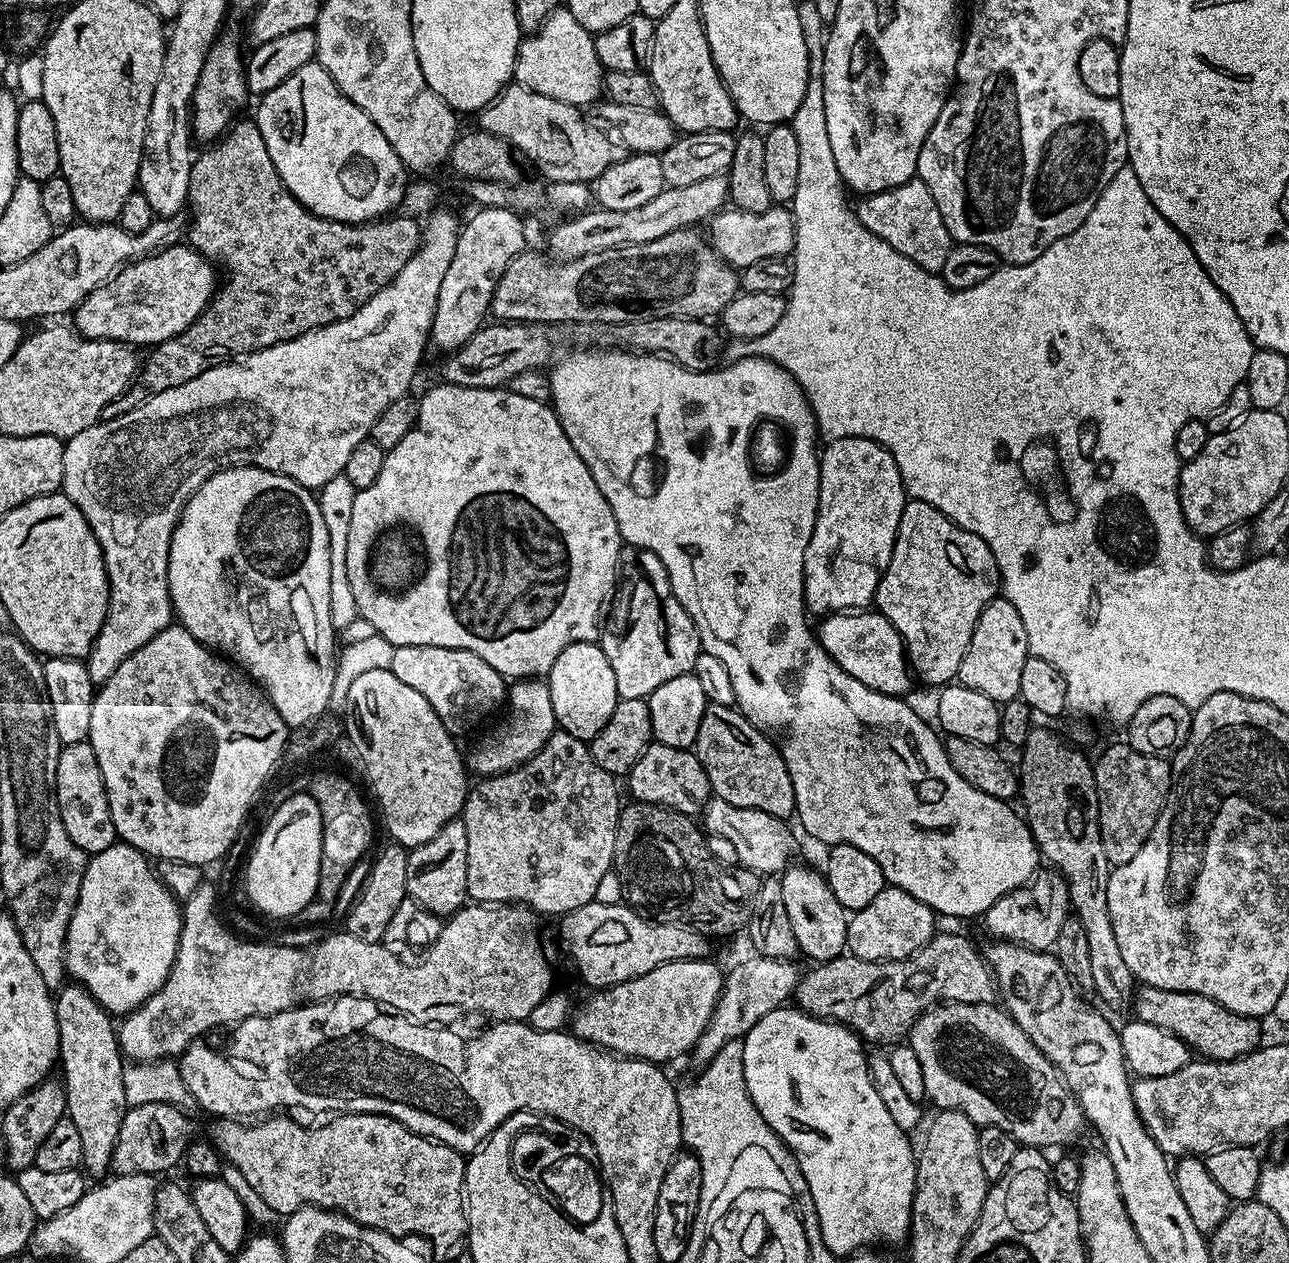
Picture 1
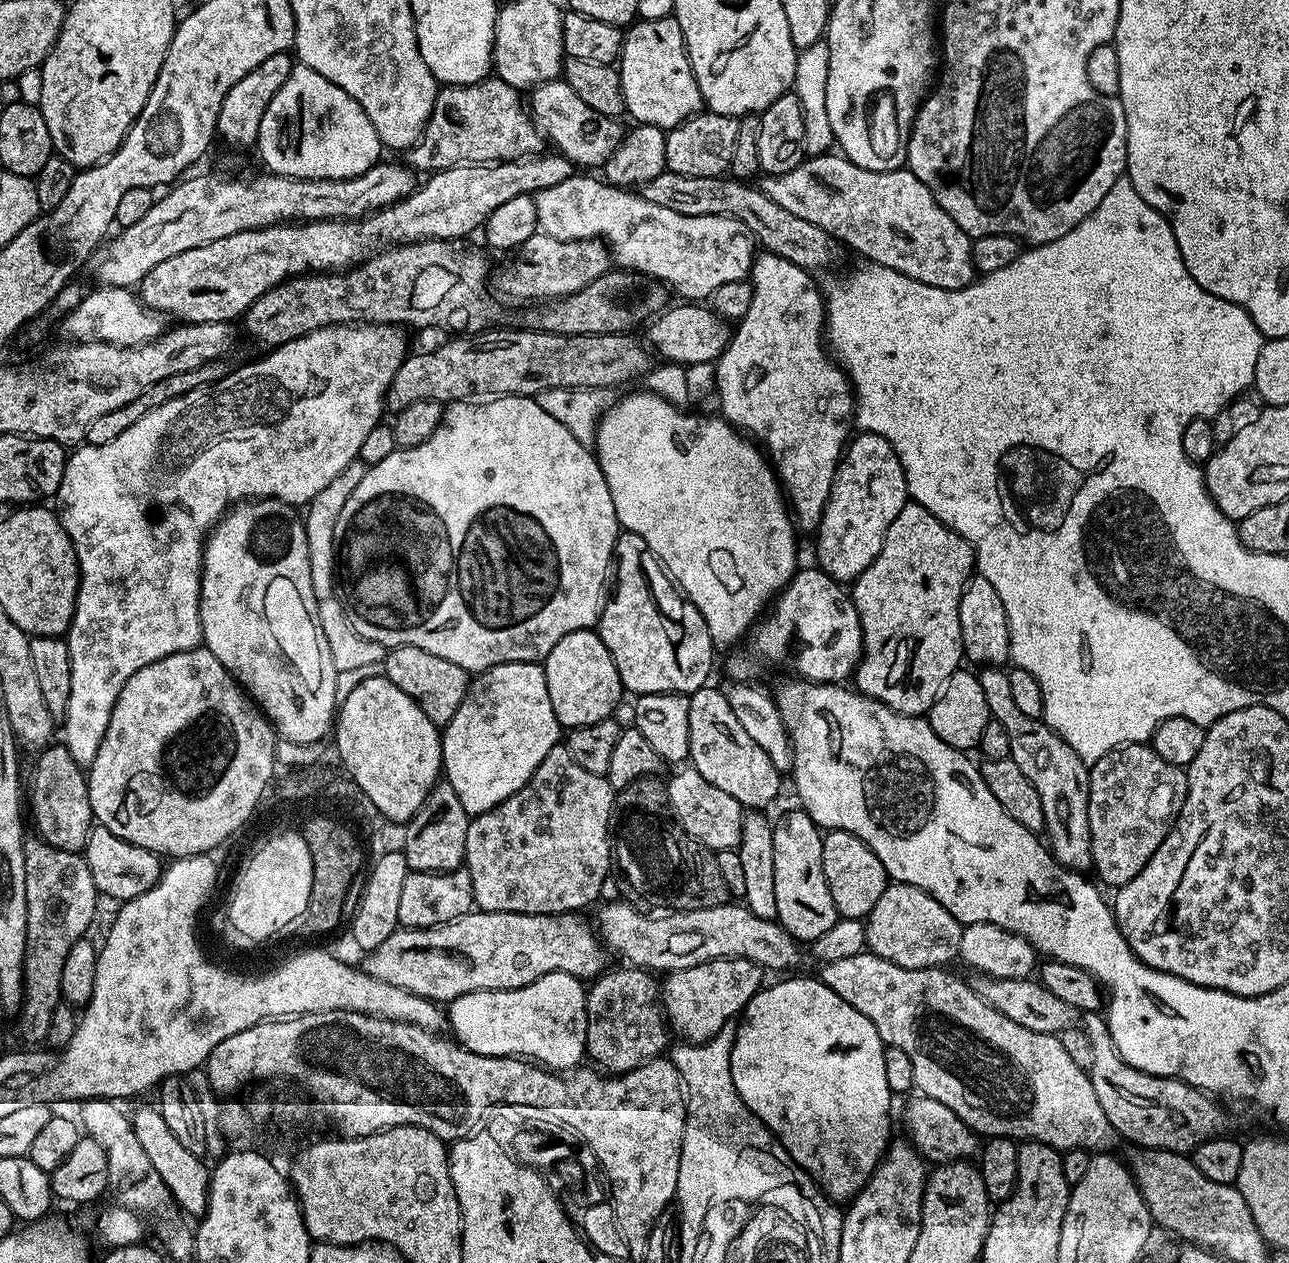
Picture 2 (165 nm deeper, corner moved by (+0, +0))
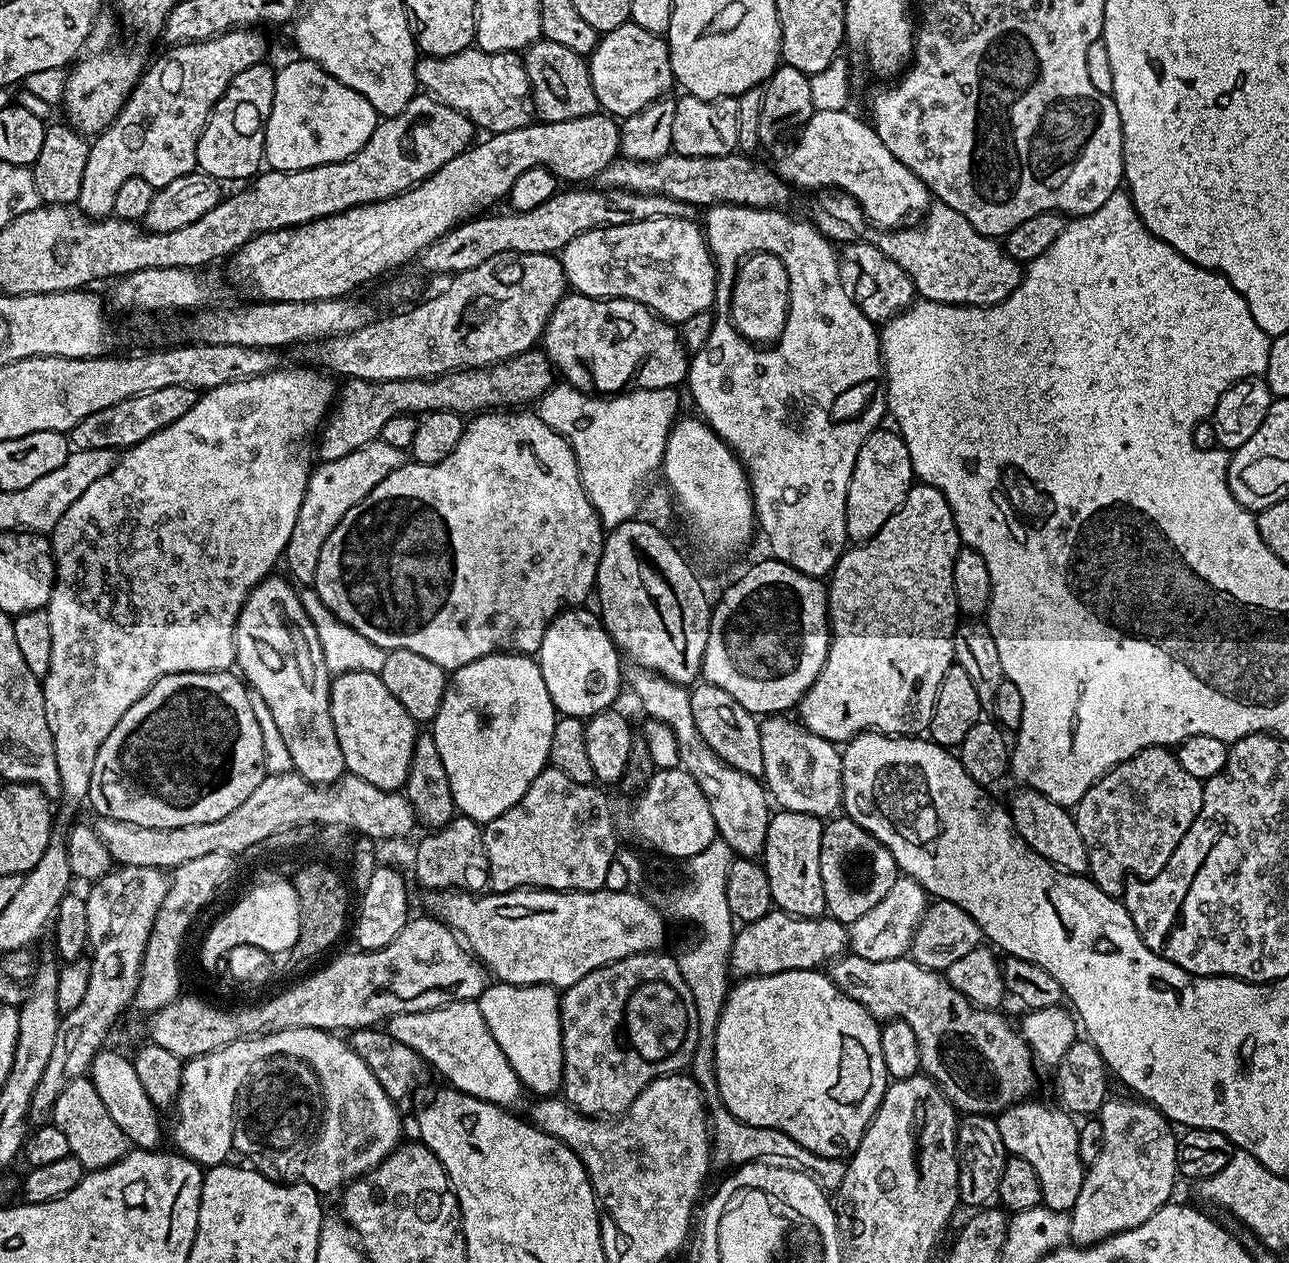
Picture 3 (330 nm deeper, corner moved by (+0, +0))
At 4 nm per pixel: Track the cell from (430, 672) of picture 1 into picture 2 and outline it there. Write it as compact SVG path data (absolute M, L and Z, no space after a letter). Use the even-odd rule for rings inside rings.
M403 644L385 655L384 664L387 683L398 686L398 690L414 701L426 718L430 718L433 726L448 724L468 693L470 673L462 666L454 666L454 662L446 662L446 658L438 658L438 654L430 654L430 650Z

